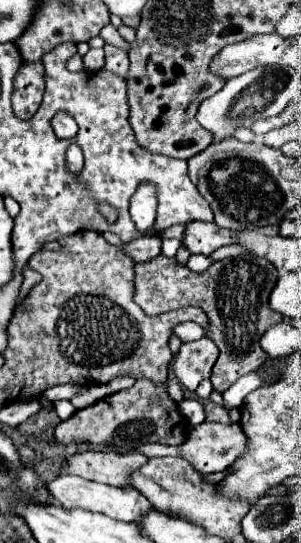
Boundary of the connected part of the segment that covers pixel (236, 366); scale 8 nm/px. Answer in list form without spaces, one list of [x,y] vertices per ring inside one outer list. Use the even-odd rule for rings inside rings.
[[[157,255],[151,261],[135,263],[133,271],[135,271],[133,299],[147,315],[169,313],[187,305],[201,307],[207,313],[211,321],[207,337],[211,337],[219,347],[219,359],[211,373],[213,389],[223,393],[241,375],[247,375],[265,363],[267,355],[261,349],[259,339],[267,331],[267,327],[283,321],[283,317],[269,307],[269,295],[277,281],[277,269],[273,267],[271,271],[271,263],[267,259],[241,255],[213,263],[205,273],[193,273],[193,271],[189,273],[189,269],[179,265],[175,259]]]

